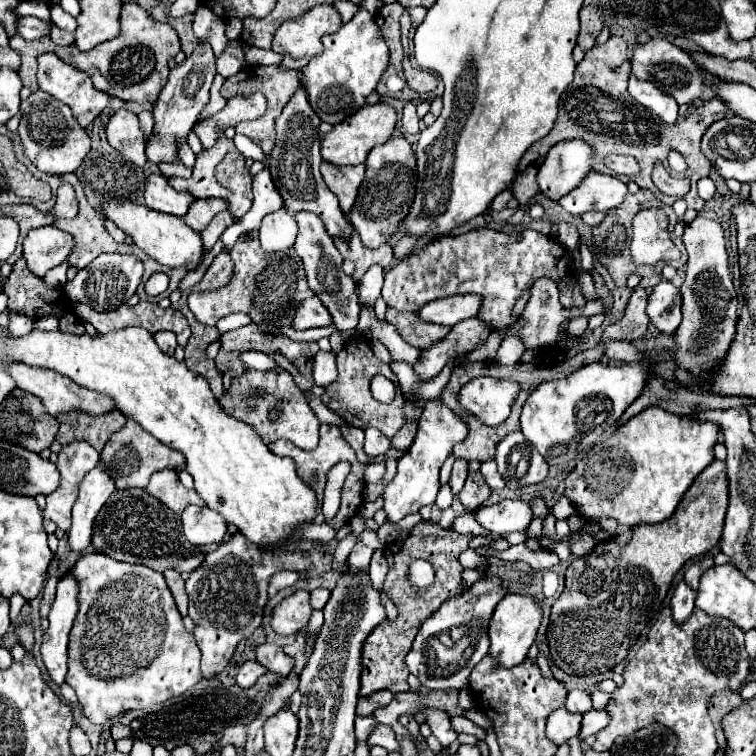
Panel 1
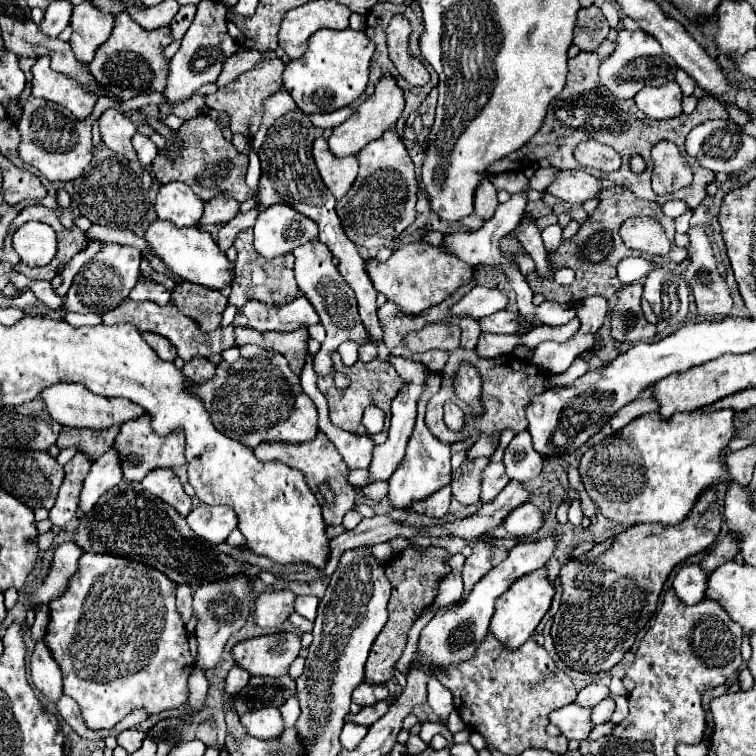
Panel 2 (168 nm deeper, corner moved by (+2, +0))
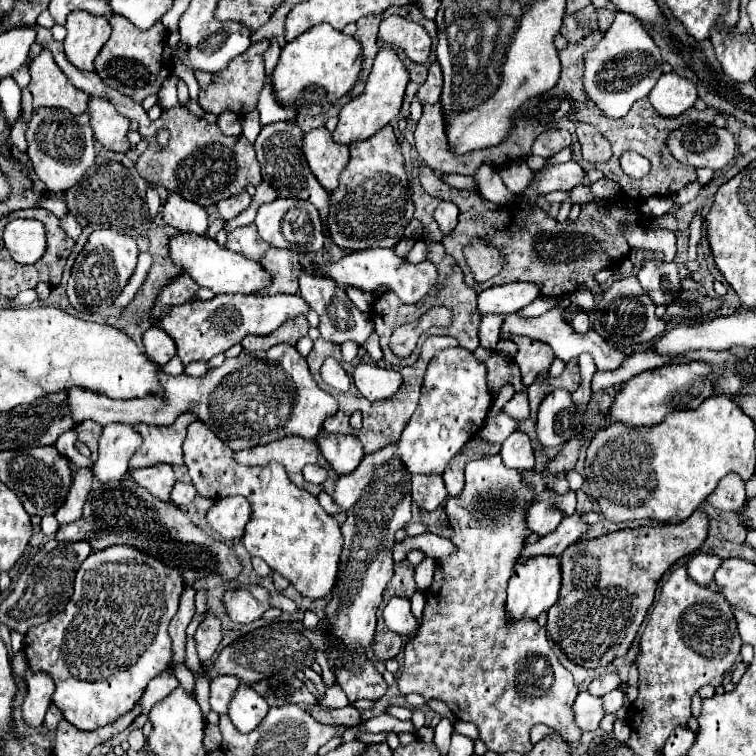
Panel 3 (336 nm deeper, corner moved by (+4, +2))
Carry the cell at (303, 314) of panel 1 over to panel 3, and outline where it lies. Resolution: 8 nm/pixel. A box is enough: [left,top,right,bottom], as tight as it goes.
[159,294,309,364]

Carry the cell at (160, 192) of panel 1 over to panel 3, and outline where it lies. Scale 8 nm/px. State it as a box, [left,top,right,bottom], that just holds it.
[163,194,207,236]

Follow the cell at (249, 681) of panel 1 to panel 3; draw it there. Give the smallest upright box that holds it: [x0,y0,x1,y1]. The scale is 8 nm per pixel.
[209,676,239,714]

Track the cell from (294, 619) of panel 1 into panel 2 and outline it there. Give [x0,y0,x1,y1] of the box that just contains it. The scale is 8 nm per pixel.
[255,590,295,628]

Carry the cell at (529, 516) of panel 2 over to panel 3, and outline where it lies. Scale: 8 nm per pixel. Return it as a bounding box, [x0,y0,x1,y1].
[527,500,563,536]

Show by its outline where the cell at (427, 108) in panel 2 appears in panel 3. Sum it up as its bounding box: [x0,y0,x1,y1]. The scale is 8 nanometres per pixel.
[417,62,443,104]

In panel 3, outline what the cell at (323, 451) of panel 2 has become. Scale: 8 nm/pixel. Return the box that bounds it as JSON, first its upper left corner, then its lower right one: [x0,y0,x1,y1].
[233,436,323,496]

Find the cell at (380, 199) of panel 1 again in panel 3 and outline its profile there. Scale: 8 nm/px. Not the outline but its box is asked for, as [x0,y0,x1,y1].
[327,124,415,250]

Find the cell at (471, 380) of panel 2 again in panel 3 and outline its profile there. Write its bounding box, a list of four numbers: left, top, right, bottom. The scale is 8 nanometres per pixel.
[397,346,493,474]

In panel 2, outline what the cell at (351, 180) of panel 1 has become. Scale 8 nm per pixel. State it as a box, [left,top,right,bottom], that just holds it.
[313,138,357,200]

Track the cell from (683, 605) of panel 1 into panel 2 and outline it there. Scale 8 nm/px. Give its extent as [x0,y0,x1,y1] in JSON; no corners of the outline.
[673,564,707,604]

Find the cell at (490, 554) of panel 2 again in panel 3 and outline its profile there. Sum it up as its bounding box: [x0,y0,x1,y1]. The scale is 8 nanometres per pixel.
[397,454,581,754]

